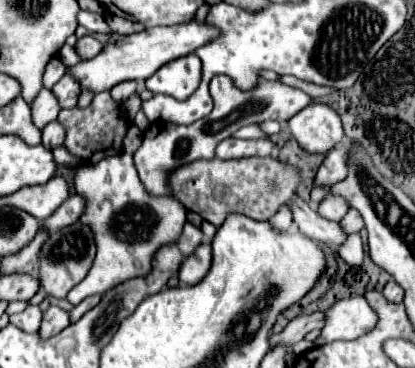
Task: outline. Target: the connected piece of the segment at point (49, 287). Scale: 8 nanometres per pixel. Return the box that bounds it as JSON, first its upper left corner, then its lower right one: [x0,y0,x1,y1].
[40,222,96,298]

